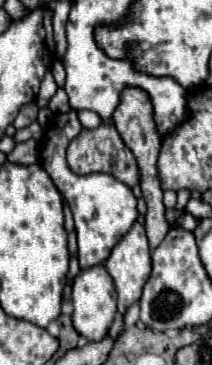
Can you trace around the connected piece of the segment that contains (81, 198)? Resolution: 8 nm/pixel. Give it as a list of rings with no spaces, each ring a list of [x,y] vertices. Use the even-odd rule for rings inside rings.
[[[71,109],[67,113],[59,113],[59,115],[61,115],[59,117],[61,125],[55,123],[55,127],[45,131],[45,135],[43,135],[45,143],[41,149],[39,163],[49,173],[55,187],[61,191],[61,195],[65,197],[65,201],[69,203],[69,207],[73,211],[77,245],[79,245],[79,265],[81,265],[81,269],[87,269],[87,267],[103,263],[109,257],[113,245],[121,239],[121,235],[125,235],[131,229],[131,225],[135,223],[135,219],[139,215],[137,199],[131,193],[129,185],[123,185],[109,173],[73,175],[73,171],[67,167],[67,161],[65,161],[65,149],[81,133],[83,127],[81,127],[81,121],[79,121],[75,109]]]

